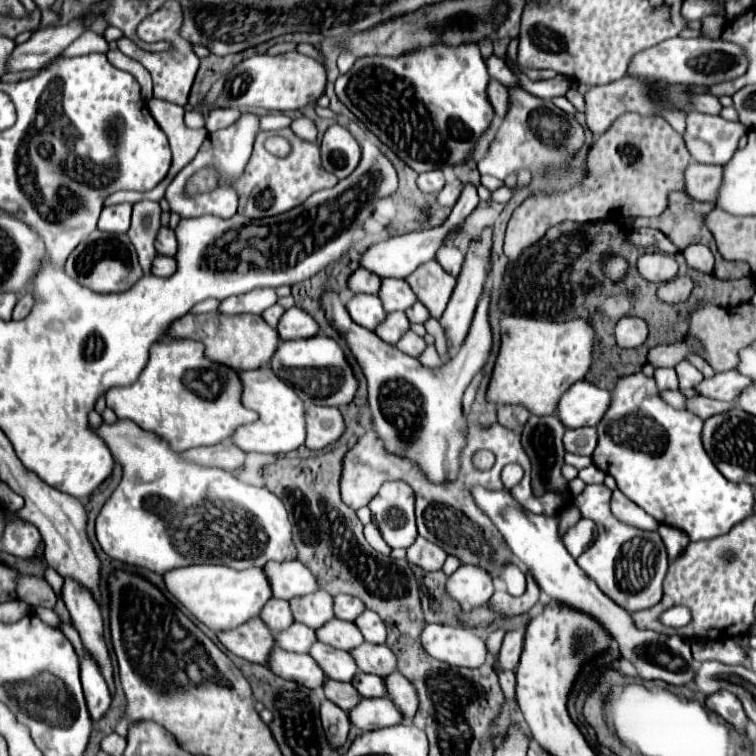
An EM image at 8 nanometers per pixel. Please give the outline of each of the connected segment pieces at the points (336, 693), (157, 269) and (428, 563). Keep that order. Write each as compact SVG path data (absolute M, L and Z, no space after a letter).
M331 679L323 683L323 693L329 701L339 705L343 711L353 709L361 699L351 683L341 683L341 681L331 681Z
M157 255L153 265L151 265L151 273L157 277L171 277L175 273L175 259L173 257L165 257L165 255Z
M417 537L417 541L407 549L407 561L425 571L439 571L445 559L447 553L443 553L443 549L431 545L431 541L425 541L423 537Z

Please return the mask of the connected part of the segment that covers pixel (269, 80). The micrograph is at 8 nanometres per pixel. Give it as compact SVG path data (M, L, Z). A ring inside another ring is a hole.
M289 51L283 55L253 55L241 61L229 77L221 77L205 97L209 107L263 107L269 111L291 111L301 109L311 101L317 101L327 83L325 67L313 57Z

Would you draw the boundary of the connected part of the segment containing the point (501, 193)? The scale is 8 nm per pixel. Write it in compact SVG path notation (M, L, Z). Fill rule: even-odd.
M503 185L491 193L491 198L497 203L505 204L512 198L515 192L516 189L512 189L507 185Z

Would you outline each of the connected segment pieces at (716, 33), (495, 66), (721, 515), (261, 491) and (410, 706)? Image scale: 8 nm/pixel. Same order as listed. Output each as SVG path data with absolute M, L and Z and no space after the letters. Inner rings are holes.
M707 15L701 19L701 37L717 39L721 37L723 27L725 27L725 19L721 15Z
M489 55L489 57L485 59L485 65L487 65L487 73L491 75L491 79L497 79L497 81L501 81L501 83L507 85L507 87L519 85L519 83L517 83L517 77L507 69L505 61L499 59L497 55Z
M643 373L623 375L611 393L611 405L597 425L597 447L593 463L615 477L619 489L657 521L685 531L691 541L713 539L729 533L729 529L753 513L753 487L747 483L727 481L707 457L701 445L703 421L687 411L677 411L659 399L659 389L653 379Z
M117 421L115 425L103 423L97 433L105 439L113 457L123 465L123 479L103 505L95 523L97 541L111 559L149 569L153 573L167 573L195 563L217 563L233 569L247 569L263 567L267 561L295 559L287 511L281 499L269 489L241 483L231 473L217 467L199 467L189 463L179 453L171 451L163 439L155 437L155 433L143 431L133 421Z
M397 671L383 677L383 681L387 687L387 697L397 705L397 709L403 715L403 721L409 723L417 711L417 697L415 697L413 685Z

